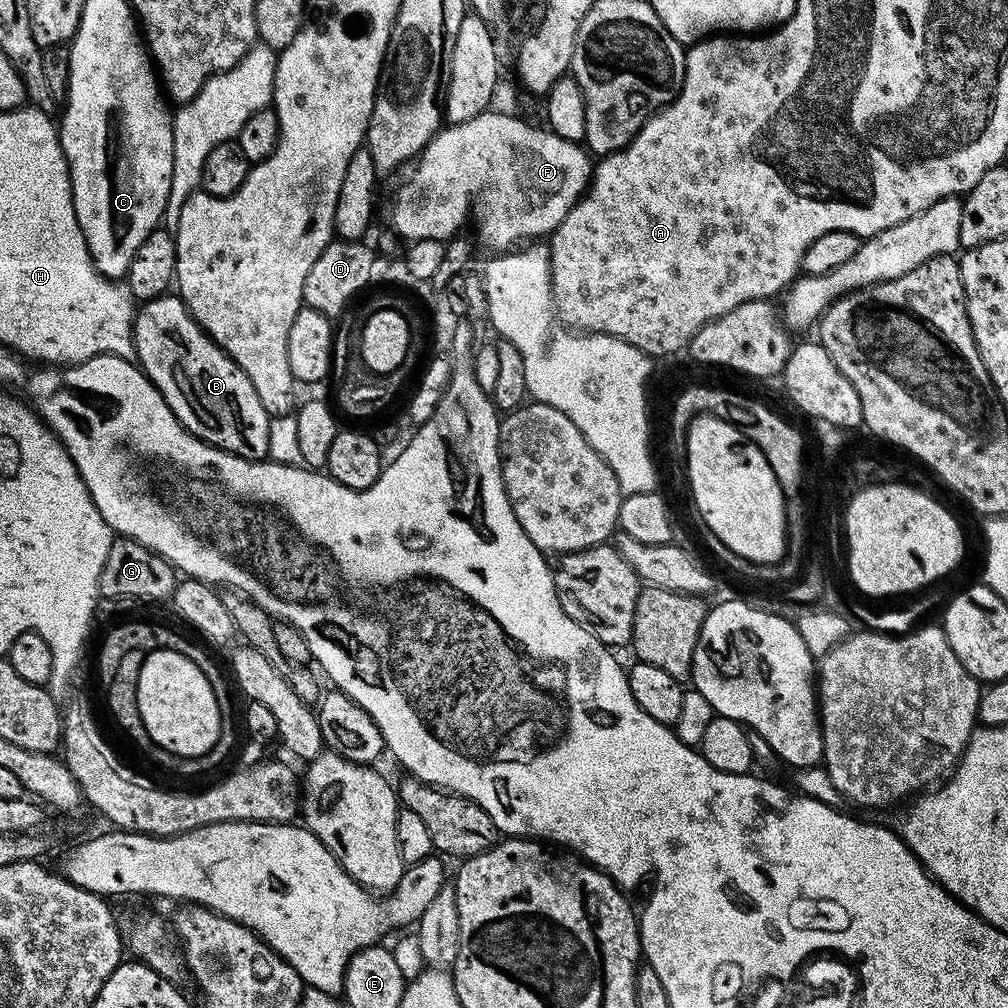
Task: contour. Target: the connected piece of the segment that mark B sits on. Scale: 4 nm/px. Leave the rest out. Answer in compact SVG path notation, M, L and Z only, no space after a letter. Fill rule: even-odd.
M165 294L143 301L139 307L140 313L135 314L132 321L134 356L144 375L162 394L166 406L170 406L174 418L178 418L187 432L210 446L247 460L265 459L270 446L272 420L262 406L262 398L258 398L258 390L254 390L250 378L246 378L243 370L200 329L199 322L189 314L179 295Z

